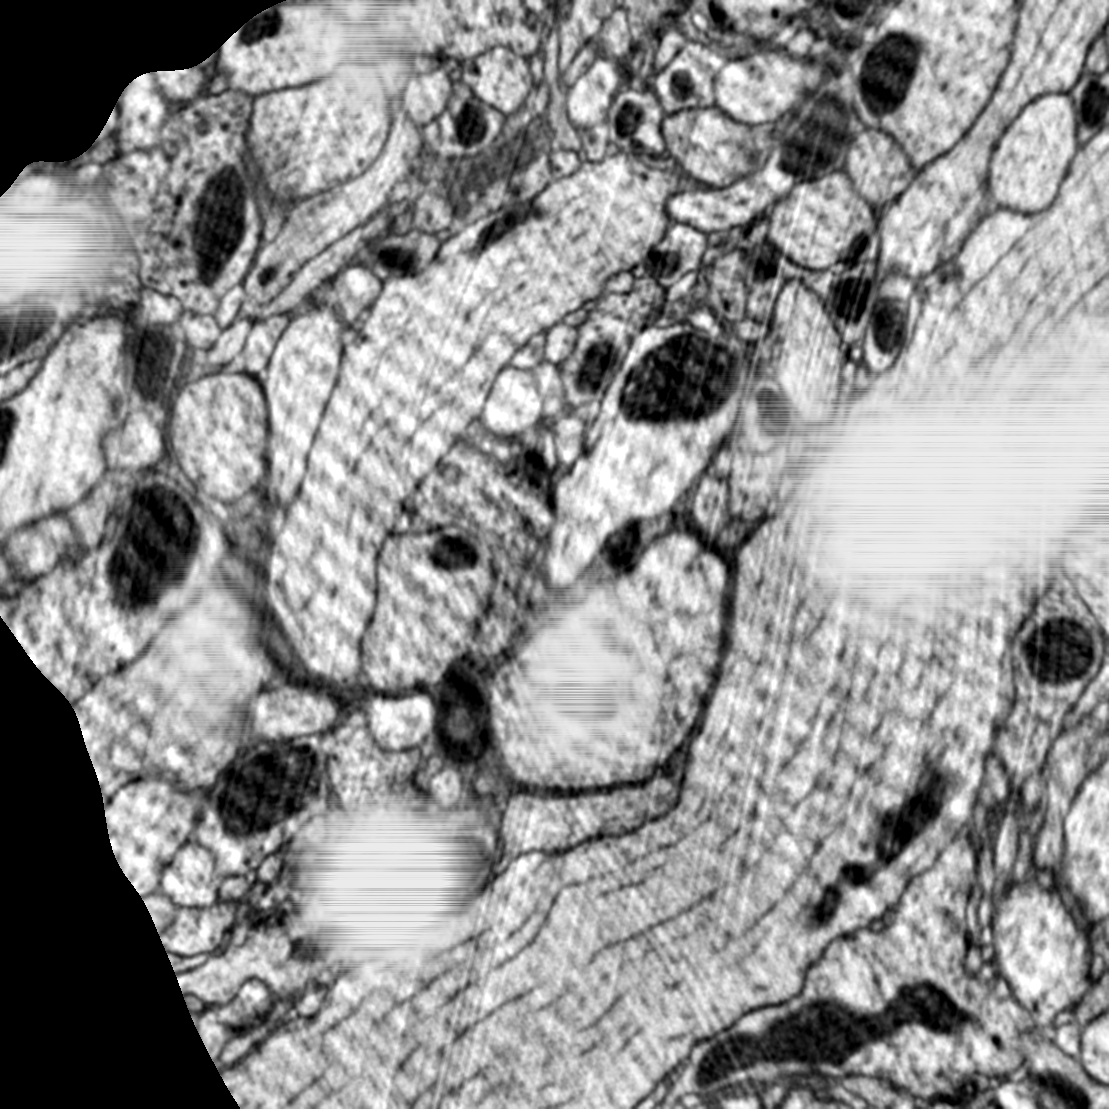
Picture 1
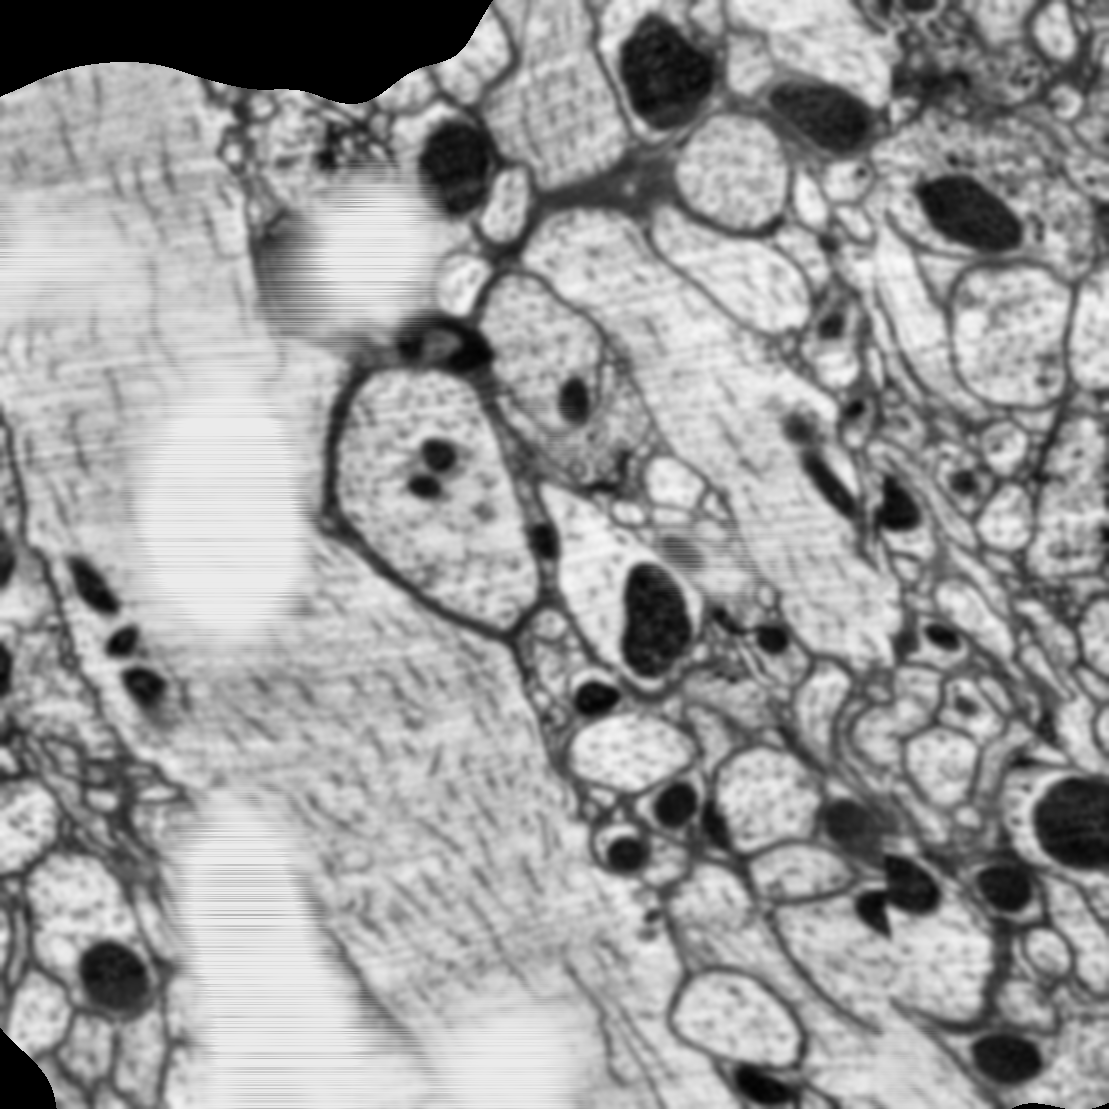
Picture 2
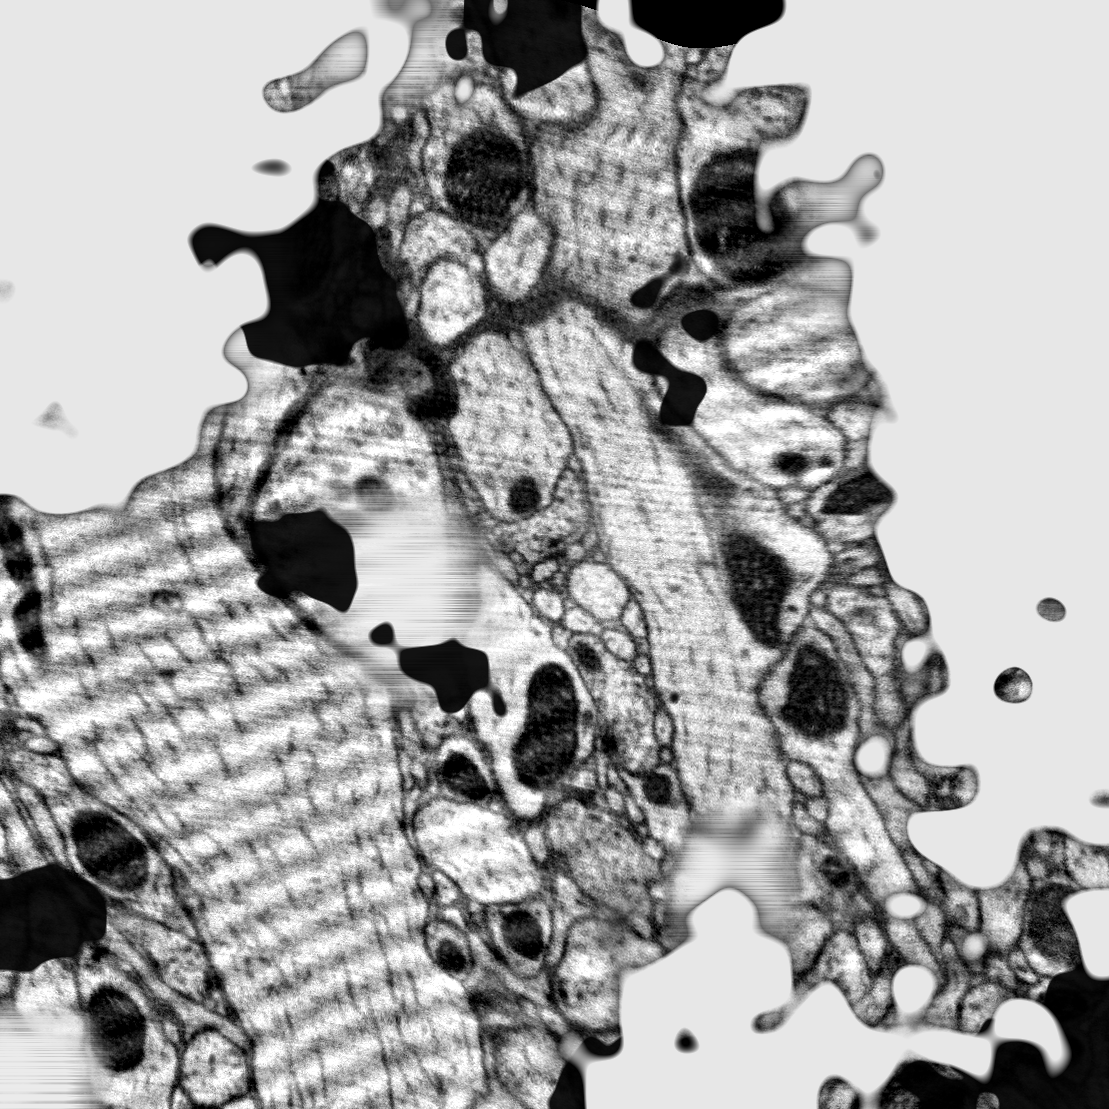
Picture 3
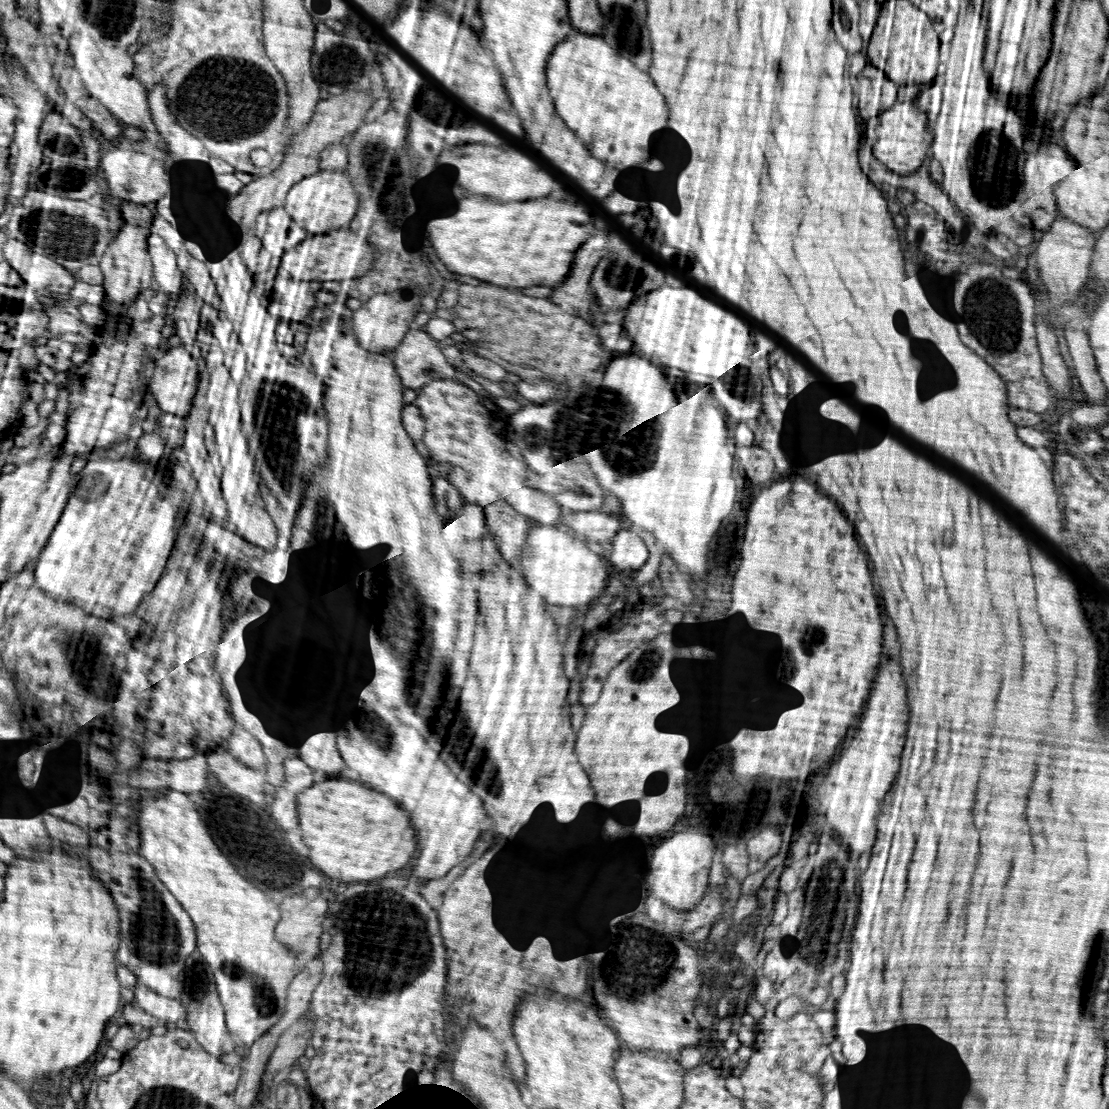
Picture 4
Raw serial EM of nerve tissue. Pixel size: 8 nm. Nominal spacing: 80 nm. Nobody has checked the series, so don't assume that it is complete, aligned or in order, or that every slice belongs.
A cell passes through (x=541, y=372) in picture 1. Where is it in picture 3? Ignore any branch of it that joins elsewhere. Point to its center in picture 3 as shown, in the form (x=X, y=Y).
(x=576, y=620)

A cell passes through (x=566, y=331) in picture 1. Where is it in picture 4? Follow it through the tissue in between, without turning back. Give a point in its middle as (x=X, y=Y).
(x=537, y=505)

